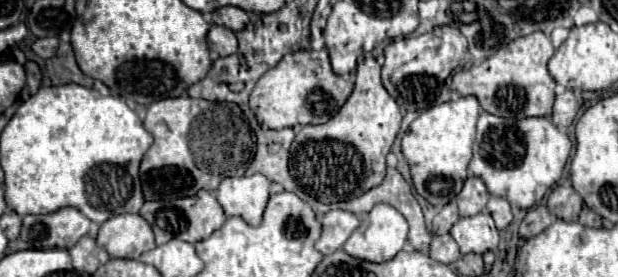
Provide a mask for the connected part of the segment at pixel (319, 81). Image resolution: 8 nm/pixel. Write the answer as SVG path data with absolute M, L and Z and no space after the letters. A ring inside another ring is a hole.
M299 50L285 54L275 68L259 78L249 96L249 106L263 128L281 130L293 128L297 124L325 124L341 110L351 92L353 82L337 76L331 70L327 50Z

